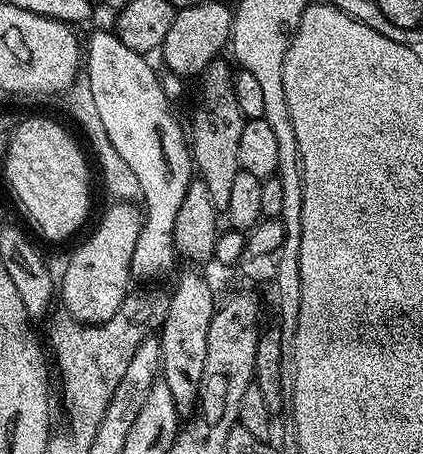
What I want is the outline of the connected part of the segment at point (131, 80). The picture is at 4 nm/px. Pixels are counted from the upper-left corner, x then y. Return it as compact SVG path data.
M113 30L94 31L90 40L84 43L84 75L91 83L104 131L108 133L112 148L136 173L142 190L141 202L146 202L142 228L132 250L129 278L134 283L158 285L161 279L175 274L176 213L184 201L190 180L195 178L196 168L183 124L182 127L178 124L177 117L165 107L165 102L158 103L162 80L146 59L149 58L143 52L128 49Z

